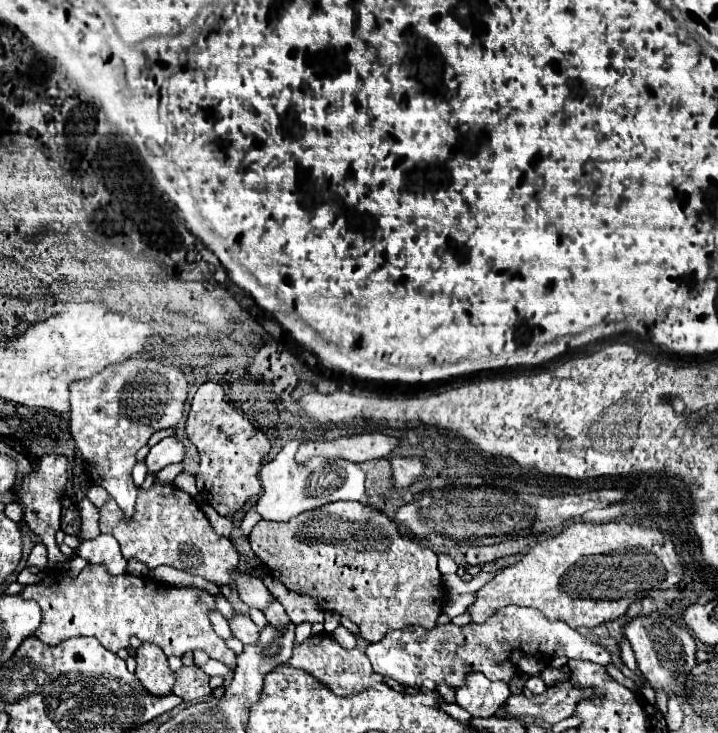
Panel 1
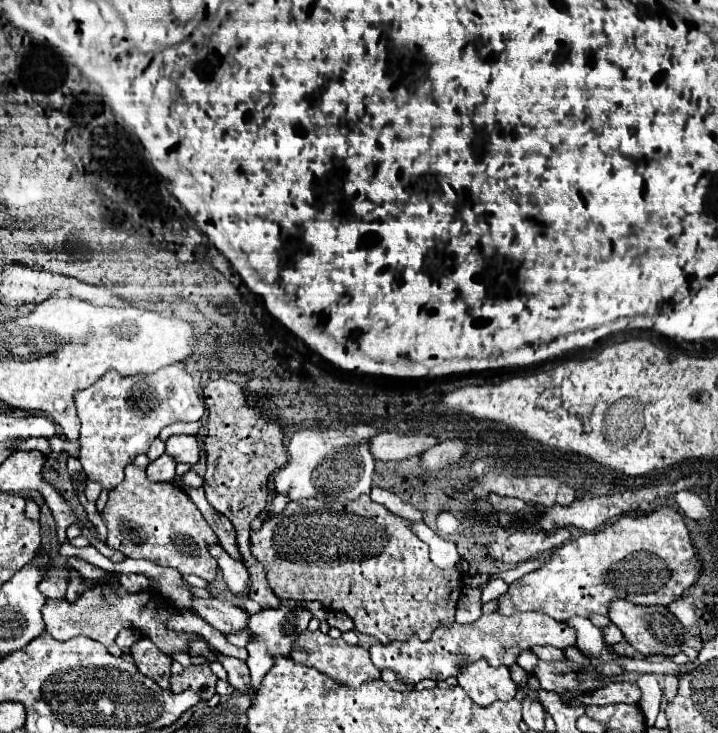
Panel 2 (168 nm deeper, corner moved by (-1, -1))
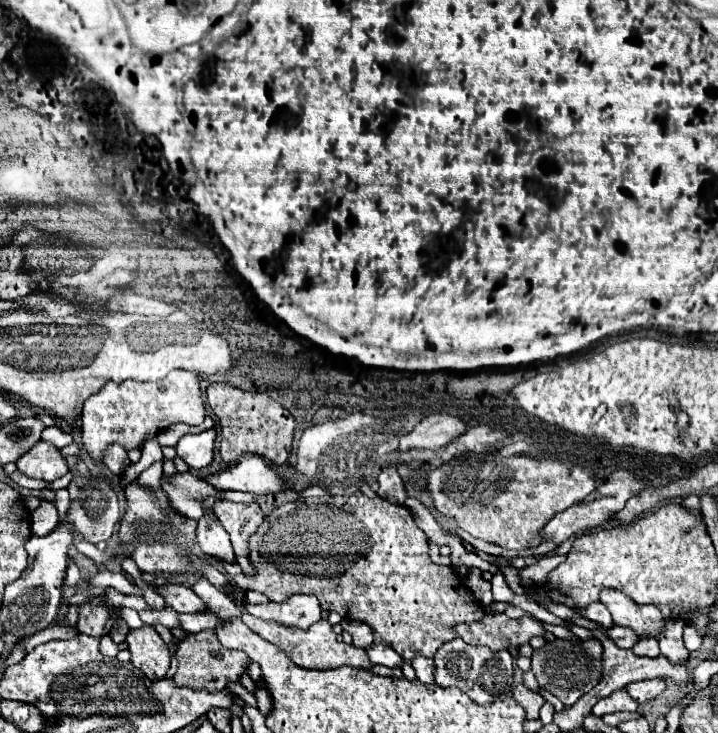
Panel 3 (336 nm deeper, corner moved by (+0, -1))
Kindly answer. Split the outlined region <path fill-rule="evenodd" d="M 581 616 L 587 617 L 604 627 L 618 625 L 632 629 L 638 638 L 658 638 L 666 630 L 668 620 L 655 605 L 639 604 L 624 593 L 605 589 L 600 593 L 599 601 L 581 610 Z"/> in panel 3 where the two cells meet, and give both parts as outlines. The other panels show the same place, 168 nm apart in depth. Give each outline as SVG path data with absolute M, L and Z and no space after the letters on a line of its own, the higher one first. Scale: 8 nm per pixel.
M613 589L602 591L599 600L610 612L614 625L632 629L638 638L658 638L666 630L669 619L655 605L636 603Z
M600 600L593 602L593 604L586 607L586 610L581 610L580 612L581 616L596 621L596 623L600 623L604 627L612 627L614 625L610 612L608 612L608 609L606 609L606 606Z

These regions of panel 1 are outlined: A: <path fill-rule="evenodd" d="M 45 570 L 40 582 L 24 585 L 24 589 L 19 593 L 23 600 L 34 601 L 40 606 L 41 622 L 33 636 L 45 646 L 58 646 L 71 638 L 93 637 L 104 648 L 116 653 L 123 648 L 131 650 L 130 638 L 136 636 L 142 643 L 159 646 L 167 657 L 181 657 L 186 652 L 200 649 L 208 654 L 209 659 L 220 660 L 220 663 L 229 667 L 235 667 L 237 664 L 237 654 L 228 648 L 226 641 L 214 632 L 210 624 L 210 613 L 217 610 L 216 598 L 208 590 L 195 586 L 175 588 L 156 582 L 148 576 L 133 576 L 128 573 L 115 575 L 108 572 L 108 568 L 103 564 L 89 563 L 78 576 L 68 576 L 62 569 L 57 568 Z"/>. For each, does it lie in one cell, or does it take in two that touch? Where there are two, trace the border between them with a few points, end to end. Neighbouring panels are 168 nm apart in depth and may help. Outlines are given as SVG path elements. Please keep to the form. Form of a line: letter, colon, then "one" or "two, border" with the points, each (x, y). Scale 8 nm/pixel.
A: one

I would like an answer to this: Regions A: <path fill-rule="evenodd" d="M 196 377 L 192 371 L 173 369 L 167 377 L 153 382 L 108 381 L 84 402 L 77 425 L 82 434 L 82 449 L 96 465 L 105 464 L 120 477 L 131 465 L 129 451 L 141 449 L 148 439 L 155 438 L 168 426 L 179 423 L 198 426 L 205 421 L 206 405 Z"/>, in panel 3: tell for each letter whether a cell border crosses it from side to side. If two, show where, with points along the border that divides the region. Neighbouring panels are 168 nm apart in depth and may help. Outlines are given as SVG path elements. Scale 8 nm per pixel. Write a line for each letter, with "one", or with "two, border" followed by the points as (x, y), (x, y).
A: two, border (127, 452), (119, 444), (113, 443), (104, 453), (105, 463)

